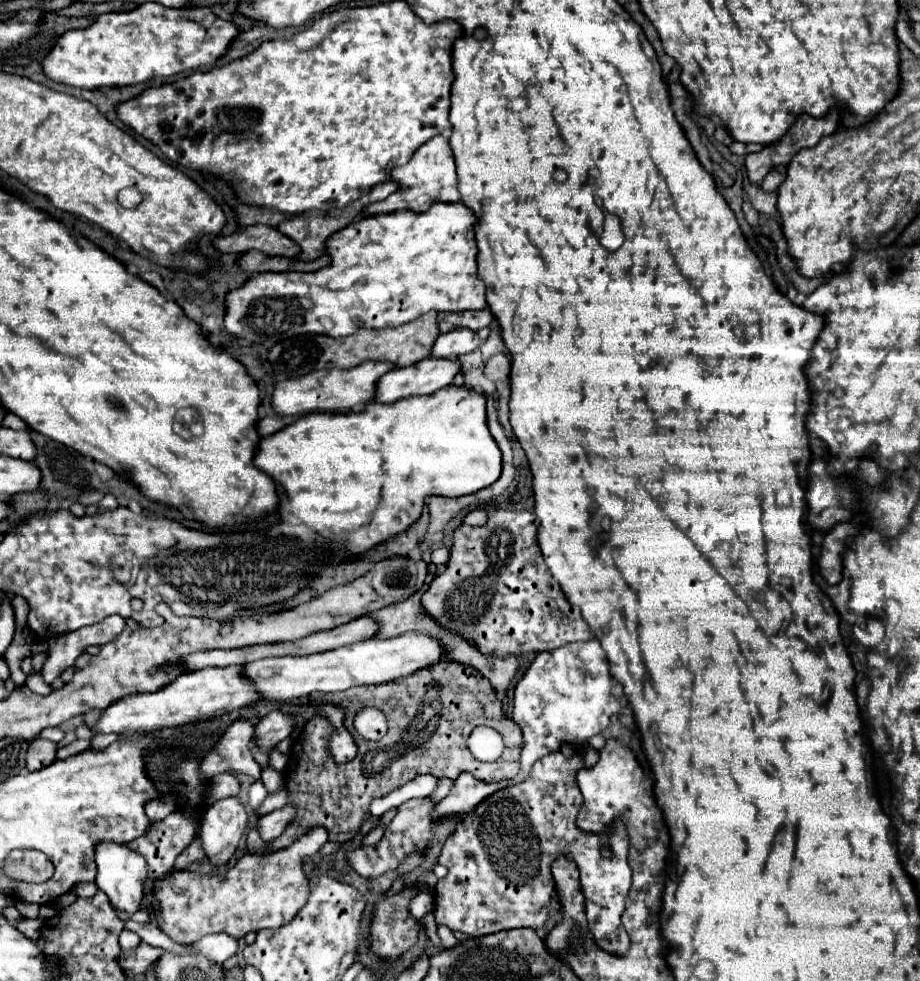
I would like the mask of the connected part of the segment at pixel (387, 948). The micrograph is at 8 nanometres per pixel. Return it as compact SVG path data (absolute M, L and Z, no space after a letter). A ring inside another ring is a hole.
M408 887L376 903L370 943L374 953L396 959L416 943L418 921L408 913L408 903L414 893L414 887Z

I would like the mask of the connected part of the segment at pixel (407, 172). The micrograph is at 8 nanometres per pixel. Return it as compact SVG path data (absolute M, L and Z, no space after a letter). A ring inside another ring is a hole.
M438 135L436 139L430 139L428 143L424 143L420 149L416 149L416 153L412 155L412 159L404 165L404 167L396 167L390 173L390 179L398 183L398 191L388 195L384 201L380 203L370 203L364 207L362 215L378 215L378 213L394 213L394 211L414 211L414 213L422 213L428 211L430 205L434 203L456 203L460 201L460 193L458 193L458 179L456 179L456 167L454 167L454 155L452 149L448 145L448 139Z

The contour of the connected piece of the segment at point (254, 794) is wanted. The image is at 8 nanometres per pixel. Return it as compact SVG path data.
M260 779L254 781L250 787L250 805L254 805L254 809L258 809L262 805L262 801L266 799L266 795L268 795L268 791L266 791L264 783Z

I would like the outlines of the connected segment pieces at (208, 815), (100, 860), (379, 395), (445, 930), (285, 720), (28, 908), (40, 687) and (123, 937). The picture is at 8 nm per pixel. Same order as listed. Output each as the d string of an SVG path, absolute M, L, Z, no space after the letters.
M238 797L216 801L204 811L200 841L214 865L224 865L234 855L240 837L248 829L248 815Z
M100 841L96 843L96 865L98 865L98 875L96 875L96 885L108 895L110 903L122 911L134 913L138 911L138 905L144 897L144 883L148 879L148 863L146 859L132 851L124 843L114 843L114 841Z
M422 359L412 367L392 369L376 383L376 403L396 403L412 395L430 395L452 383L460 365L454 359Z
M439 925L437 927L437 933L445 949L450 949L459 942L454 936L453 931L444 925Z
M280 709L270 711L254 729L254 737L258 739L258 745L262 751L270 751L276 747L282 739L286 739L294 731L294 717L290 713L284 713Z
M20 900L16 901L15 907L23 917L31 919L37 918L40 909L38 904L26 903Z
M34 671L32 675L28 675L28 679L26 679L26 685L34 691L34 693L40 693L40 695L48 695L50 691L52 691L52 687L42 679L42 675L40 675L40 671Z
M126 929L120 933L120 947L122 949L134 949L134 947L138 947L138 943L140 943L140 937L136 933L126 931Z

